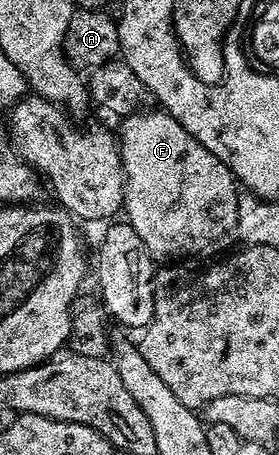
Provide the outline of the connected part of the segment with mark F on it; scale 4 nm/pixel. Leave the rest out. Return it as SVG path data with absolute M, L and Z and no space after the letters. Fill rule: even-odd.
M138 111L127 116L118 131L125 173L123 212L151 256L198 255L224 248L236 235L240 196L237 180L226 165L209 153L182 125L166 112Z

